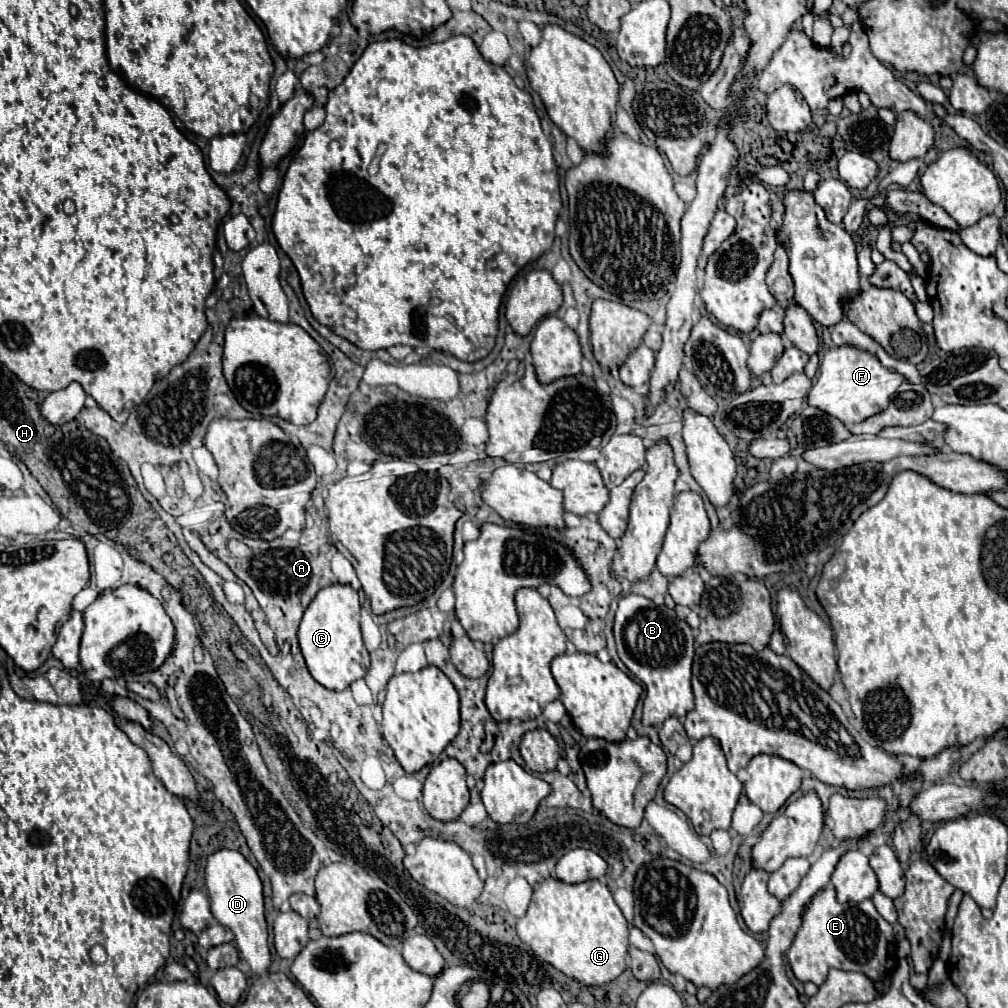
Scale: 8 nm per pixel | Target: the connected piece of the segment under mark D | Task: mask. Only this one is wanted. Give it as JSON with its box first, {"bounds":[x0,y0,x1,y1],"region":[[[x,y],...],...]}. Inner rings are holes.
{"bounds":[205,848,271,974],"region":[[[221,848],[207,858],[205,866],[205,886],[211,900],[213,916],[227,928],[233,930],[239,954],[249,962],[255,974],[261,974],[271,964],[269,942],[267,942],[267,922],[263,910],[263,884],[257,870],[247,862],[247,858],[229,848]]]}

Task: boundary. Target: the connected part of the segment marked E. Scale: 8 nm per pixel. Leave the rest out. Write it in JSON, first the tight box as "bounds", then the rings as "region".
{"bounds":[787,884,895,986],"region":[[[829,884],[817,892],[805,906],[801,926],[795,934],[791,948],[787,950],[791,970],[797,980],[813,982],[821,986],[829,968],[847,972],[861,972],[873,980],[889,976],[895,970],[895,938],[891,924],[875,910],[871,900],[859,904],[839,904],[835,888]]]}

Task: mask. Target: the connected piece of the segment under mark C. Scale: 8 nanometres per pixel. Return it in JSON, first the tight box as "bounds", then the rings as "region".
{"bounds":[297,584,369,690],"region":[[[333,584],[313,598],[299,624],[297,638],[311,676],[329,690],[345,690],[369,670],[369,652],[359,630],[359,594],[351,586]]]}

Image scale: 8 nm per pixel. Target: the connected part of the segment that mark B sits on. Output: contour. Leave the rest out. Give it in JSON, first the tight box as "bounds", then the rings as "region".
{"bounds":[615,596,695,728],"region":[[[623,596],[615,614],[615,642],[621,662],[629,672],[645,684],[643,700],[643,726],[661,728],[671,716],[683,718],[693,710],[691,690],[691,664],[695,654],[695,636],[687,622],[679,620],[675,610],[655,606],[645,596]]]}

